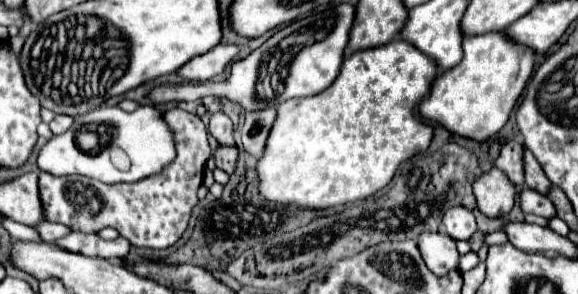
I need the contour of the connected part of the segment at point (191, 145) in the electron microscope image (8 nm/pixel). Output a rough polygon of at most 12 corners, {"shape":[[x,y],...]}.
{"shape":[[163,114],[177,136],[165,172],[133,184],[39,174],[45,218],[77,232],[115,228],[163,250],[185,232],[207,126]]}

